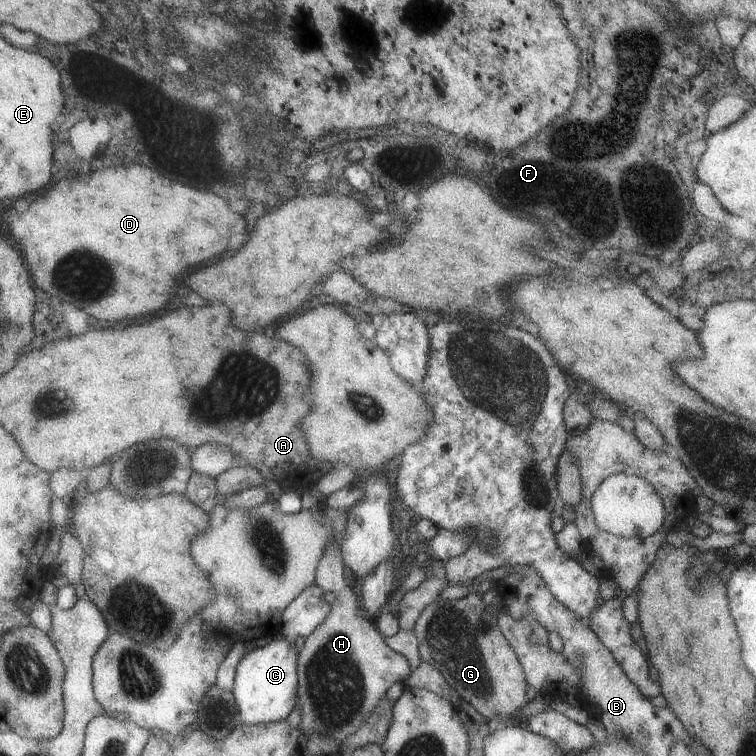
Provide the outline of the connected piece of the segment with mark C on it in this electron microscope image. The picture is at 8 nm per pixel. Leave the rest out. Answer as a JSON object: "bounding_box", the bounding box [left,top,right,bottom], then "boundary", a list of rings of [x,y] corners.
{"bounding_box":[231,632,298,726],"boundary":[[[281,632],[263,648],[256,647],[244,654],[237,664],[231,690],[242,723],[254,726],[280,722],[287,718],[298,700],[297,658],[292,640],[283,637]]]}

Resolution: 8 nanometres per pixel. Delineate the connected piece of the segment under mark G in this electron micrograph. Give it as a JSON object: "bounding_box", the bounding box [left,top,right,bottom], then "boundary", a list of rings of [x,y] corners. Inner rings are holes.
{"bounding_box":[412,590,529,726],"boundary":[[[476,590],[461,599],[438,599],[429,604],[421,612],[412,632],[418,641],[420,660],[433,666],[459,698],[468,703],[490,725],[501,726],[498,725],[499,722],[508,721],[515,710],[522,708],[529,701],[526,697],[528,686],[516,655],[501,635],[496,618],[487,610]]]}

